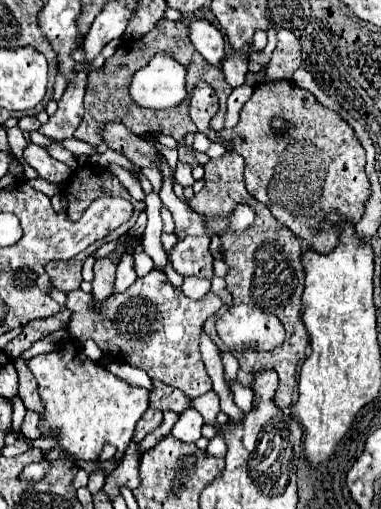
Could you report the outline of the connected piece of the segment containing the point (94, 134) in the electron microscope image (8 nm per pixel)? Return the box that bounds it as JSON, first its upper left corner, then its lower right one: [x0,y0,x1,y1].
[73,20,231,146]

